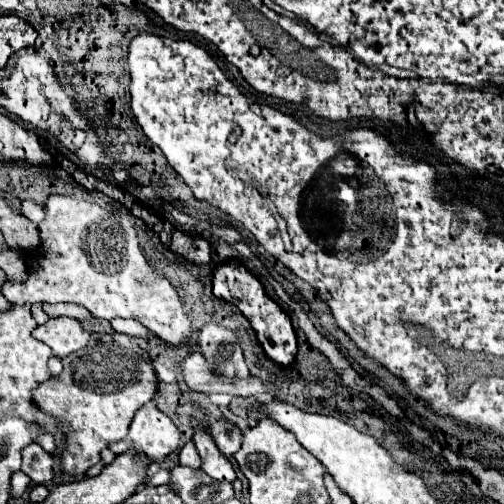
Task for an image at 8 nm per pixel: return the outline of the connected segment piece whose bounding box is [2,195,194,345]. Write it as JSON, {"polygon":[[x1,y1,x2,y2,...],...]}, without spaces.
{"polygon":[[50,195,46,203,46,219,38,227,40,231,40,249,38,255,32,257,32,265,36,267,36,275,30,275,26,283,6,283,2,287,2,295,12,305,34,305,34,303,76,303,84,305,94,317,114,319,114,317,132,317,140,321,146,329,150,329,156,337,172,343,172,345,184,345,190,337,194,337,194,331,190,327,190,321,182,309,180,297,170,285,166,277,162,277,156,269,150,267,150,263,144,259,132,215,128,211,122,213,110,213,104,207,88,201,76,201,70,197,58,197]]}

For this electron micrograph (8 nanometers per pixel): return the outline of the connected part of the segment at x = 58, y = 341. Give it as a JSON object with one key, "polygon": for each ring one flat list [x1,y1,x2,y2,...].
{"polygon":[[56,317,34,329,34,337,46,343,56,357,68,357,70,353,88,345,90,333,82,329,78,319]]}

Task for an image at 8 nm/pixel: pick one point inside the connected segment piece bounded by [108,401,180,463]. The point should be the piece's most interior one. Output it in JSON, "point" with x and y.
{"point":[152,433]}

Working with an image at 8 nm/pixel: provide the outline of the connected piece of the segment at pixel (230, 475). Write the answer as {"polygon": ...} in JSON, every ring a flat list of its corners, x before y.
{"polygon":[[194,421,194,443,196,443,196,449,198,449,200,457,202,457,202,467,200,469,206,475,210,475,214,481,230,481,230,483,234,483,236,473,234,473,230,461,216,449,214,441,210,441,210,439,212,437,206,431,202,431,198,427,198,423]]}

